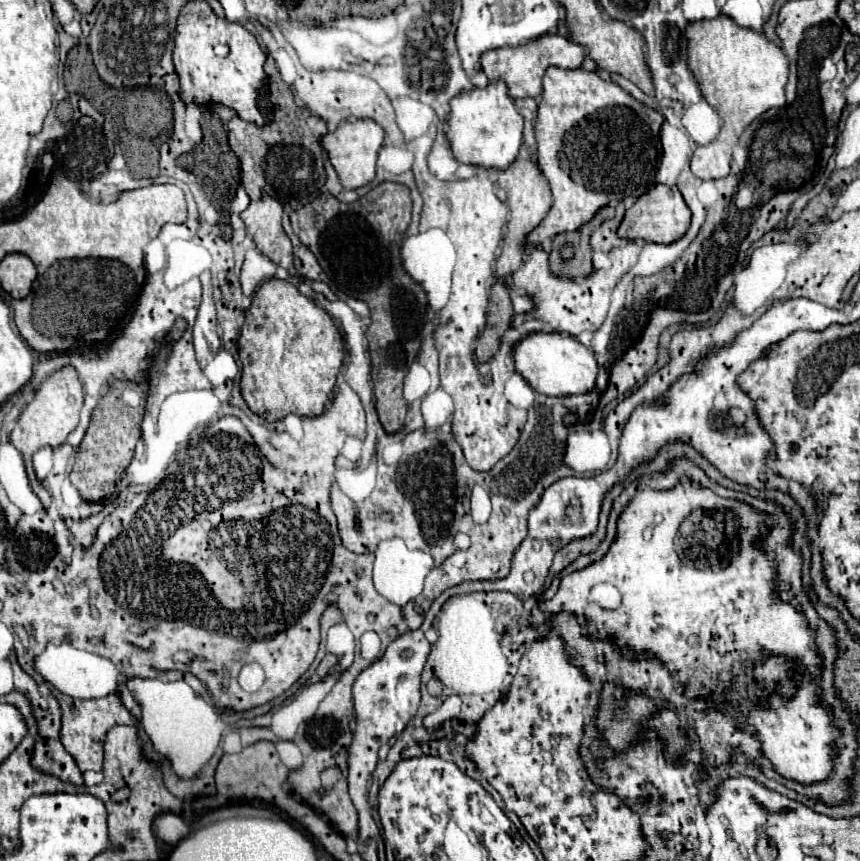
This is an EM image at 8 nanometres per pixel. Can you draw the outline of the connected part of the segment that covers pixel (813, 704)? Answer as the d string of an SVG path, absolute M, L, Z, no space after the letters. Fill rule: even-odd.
M796 680L798 682L798 694L794 700L778 700L776 706L776 724L780 726L766 726L766 722L758 720L758 732L760 742L764 744L766 756L774 762L774 770L788 780L798 780L802 784L812 784L816 780L824 780L832 770L832 744L836 740L836 728L830 724L830 714L818 706L818 694L816 694L816 682L810 680Z

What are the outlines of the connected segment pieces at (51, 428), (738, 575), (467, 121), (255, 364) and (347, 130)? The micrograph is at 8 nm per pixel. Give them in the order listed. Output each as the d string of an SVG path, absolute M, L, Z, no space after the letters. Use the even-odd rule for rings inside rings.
M66 366L42 382L34 400L22 410L16 426L10 432L10 442L16 446L16 450L22 452L26 470L28 470L28 478L30 478L30 486L34 490L34 494L40 498L44 508L50 508L52 498L50 498L50 492L36 480L36 474L32 468L32 454L44 446L50 446L52 438L68 438L68 434L78 426L82 400L84 400L84 392L82 392L80 378L72 366Z
M684 478L684 482L680 482L680 486L676 486L676 490L652 490L652 488L646 488L646 486L644 486L644 488L638 488L638 492L636 492L636 496L634 496L634 500L632 500L632 502L630 502L630 504L628 504L628 508L626 508L626 510L624 510L624 512L622 512L622 516L620 516L620 520L618 520L618 536L616 536L616 542L614 542L614 544L612 544L612 548L610 548L610 550L608 550L608 554L606 554L606 556L604 556L604 558L602 558L602 560L600 560L600 562L594 562L594 564L590 564L590 566L588 566L588 568L584 568L584 570L580 570L580 572L572 572L572 574L568 574L568 576L564 576L564 578L562 578L562 582L560 582L560 588L558 588L558 592L556 592L556 596L554 596L554 598L552 598L552 600L548 600L548 602L544 602L544 604L542 604L542 610L548 610L548 612L560 612L560 610L568 610L568 612L576 612L576 614L584 614L584 616L586 616L586 618L588 618L588 622L586 622L586 628L588 628L588 632L590 632L590 634L592 634L592 636L596 636L596 638L606 638L606 636L612 636L612 638L614 638L614 640L616 640L616 642L618 642L618 646L620 646L620 648L622 648L622 650L630 650L630 652L632 652L632 654L640 654L640 652L650 652L650 654L652 654L652 656L656 656L656 658L658 658L658 660L660 660L660 662L664 662L664 664L666 664L666 666L668 666L668 668L670 668L670 672L678 672L678 674L680 674L680 680L682 680L682 682L686 682L686 692L688 692L688 696L690 696L690 698L698 698L698 696L706 696L706 694L708 694L708 690L712 690L712 682L714 682L714 678L716 678L716 674L718 674L718 670L740 670L740 674L742 674L742 672L744 672L744 670L746 670L746 668L748 668L748 666L750 666L750 662L752 662L752 658L754 658L754 656L756 656L756 652L760 652L760 654L762 654L762 656L768 656L768 654L770 654L770 652L772 652L772 654L784 654L784 656L788 656L788 658L796 658L796 660L798 660L798 662L800 662L800 666L804 666L804 668L808 668L808 670L818 670L818 668L820 668L820 660L818 660L818 654L816 654L816 648L814 648L814 638L812 638L812 632L810 632L810 628L808 628L808 624L806 624L806 620L804 620L804 616L802 616L802 614L800 614L800 612L796 612L796 610L794 610L794 606L792 606L792 604L786 604L786 602L782 602L782 600L778 600L778 598L776 598L776 592L774 592L774 590L776 590L776 566L778 566L778 564L776 564L776 560L774 560L774 558L770 558L770 556L768 556L768 554L766 554L766 552L762 552L762 550L760 550L760 548L758 548L758 546L754 546L754 540L756 540L756 538L758 538L758 536L760 536L760 534L764 534L764 532L766 532L766 530L768 530L768 528L766 528L766 522L764 522L764 514L760 514L760 512L756 512L756 510L754 510L754 508L750 508L750 506L748 506L748 504L742 504L742 502L736 502L736 500L728 500L728 498L720 498L720 496L716 496L716 494L712 494L712 490L704 490L704 488L700 488L700 486L696 486L696 484L692 484L692 482L690 482L690 480L688 480L688 478ZM654 514L660 514L660 516L662 516L662 522L658 522L658 524L655 524L655 525L654 525L654 527L652 527L652 523L653 523L653 520L654 520ZM716 516L720 516L720 520L718 520L718 536L720 536L720 540L716 540L716 550L714 550L714 518L716 518ZM651 527L652 527L652 531L651 531L651 535L650 535L650 536L644 536L644 530L645 530L645 531L646 531L646 529L647 529L647 528L650 528L650 529L651 529ZM718 556L722 556L722 558L728 558L728 566L726 566L726 564L722 564L722 566L720 566L720 564L714 564L714 560L716 560L716 558L718 558ZM600 582L610 582L610 584L614 584L614 586L616 586L616 588L618 588L618 590L620 590L620 594L622 594L622 604L620 604L620 606L618 606L618 608L616 608L616 610L604 610L604 608L600 608L600 606L596 606L596 602L590 602L590 600L588 600L588 594L590 594L590 590L592 590L592 588L594 588L594 586L596 586L596 584L600 584Z
M496 80L482 90L472 88L464 94L458 94L450 102L448 138L454 156L462 164L506 170L516 160L518 150L522 146L522 116L514 100L508 96L506 82Z
M272 278L256 290L252 306L246 310L246 320L238 340L238 356L242 362L242 396L254 414L268 422L282 420L288 414L318 416L330 400L336 376L342 368L344 340L332 318L312 300L302 296L292 282Z
M348 120L336 128L336 132L322 138L322 146L330 156L332 166L338 172L338 178L344 188L354 190L366 186L376 176L376 156L384 144L386 132L374 120Z

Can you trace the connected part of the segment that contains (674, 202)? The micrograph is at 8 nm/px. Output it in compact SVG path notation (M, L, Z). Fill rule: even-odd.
M658 184L648 194L642 194L632 208L626 210L626 216L618 228L618 236L626 240L644 240L658 244L672 244L680 240L690 226L690 208L686 206L680 190L676 186Z

